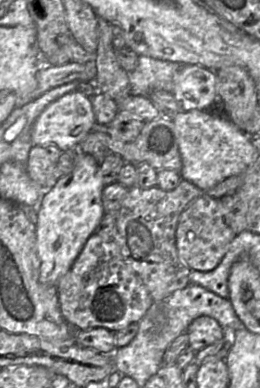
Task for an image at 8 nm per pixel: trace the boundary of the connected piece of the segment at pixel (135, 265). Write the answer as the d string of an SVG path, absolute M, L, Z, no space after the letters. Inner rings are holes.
M242 175L224 179L208 191L203 191L193 183L182 179L171 191L158 187L128 188L118 210L114 242L129 267L140 278L154 302L160 302L173 292L183 289L190 282L190 269L180 259L176 248L176 229L184 209L196 198L207 195L221 199L233 195L243 181Z

